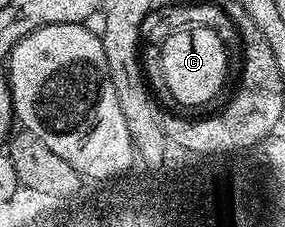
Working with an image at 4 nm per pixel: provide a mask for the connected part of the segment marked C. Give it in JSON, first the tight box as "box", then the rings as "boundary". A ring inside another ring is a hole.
{"box":[160,26,228,108],"boundary":[[[185,26],[163,37],[160,48],[160,72],[168,92],[180,104],[196,108],[208,104],[224,88],[228,76],[226,45],[210,26]]]}

